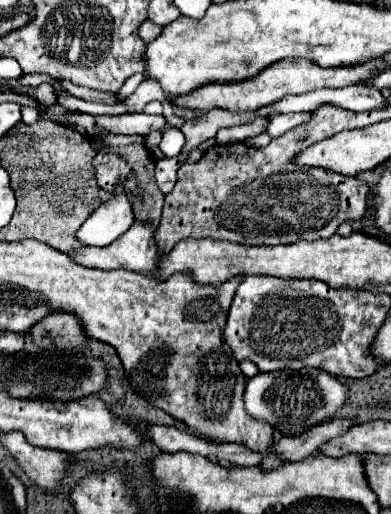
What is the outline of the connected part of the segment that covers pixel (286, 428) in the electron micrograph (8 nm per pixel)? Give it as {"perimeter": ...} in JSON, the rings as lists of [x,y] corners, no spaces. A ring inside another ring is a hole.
{"perimeter":[[[312,367],[302,373],[302,379],[300,377],[296,379],[294,373],[286,373],[286,371],[258,373],[256,377],[248,379],[244,401],[246,401],[246,409],[252,417],[264,419],[278,433],[300,435],[300,433],[308,431],[310,427],[326,421],[328,415],[336,413],[348,399],[346,395],[348,395],[348,387],[344,383],[340,383],[336,377],[328,375],[326,371]]]}

